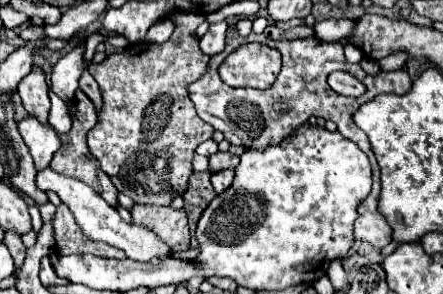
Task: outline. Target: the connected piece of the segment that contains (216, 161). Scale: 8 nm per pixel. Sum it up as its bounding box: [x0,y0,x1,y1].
[209,152,239,172]

